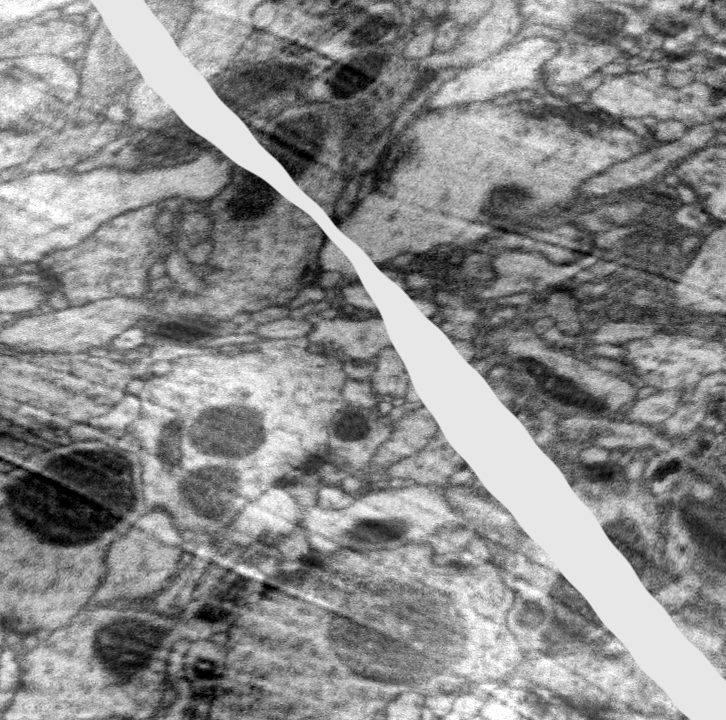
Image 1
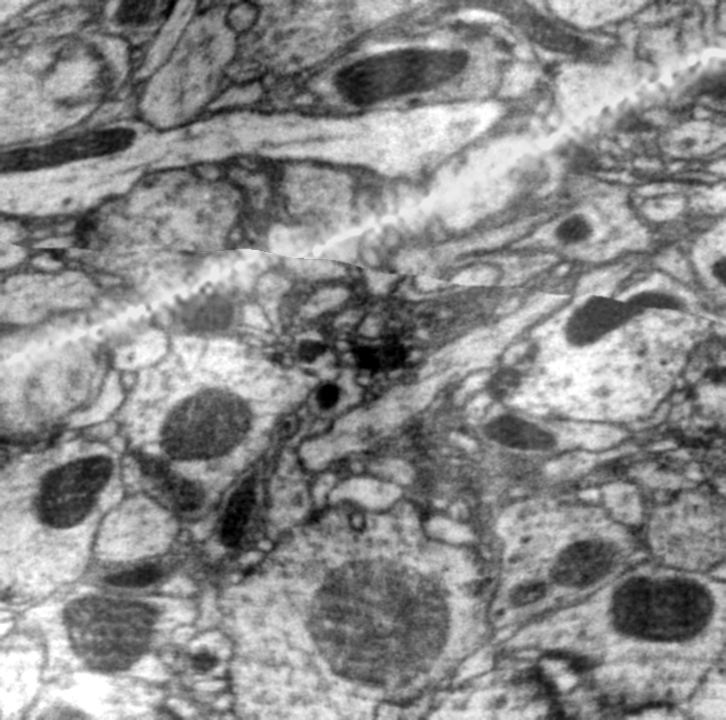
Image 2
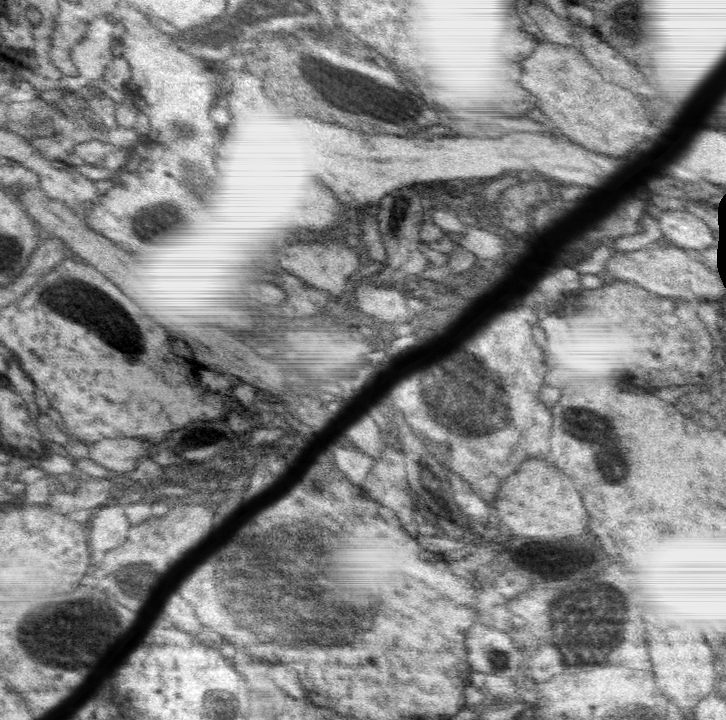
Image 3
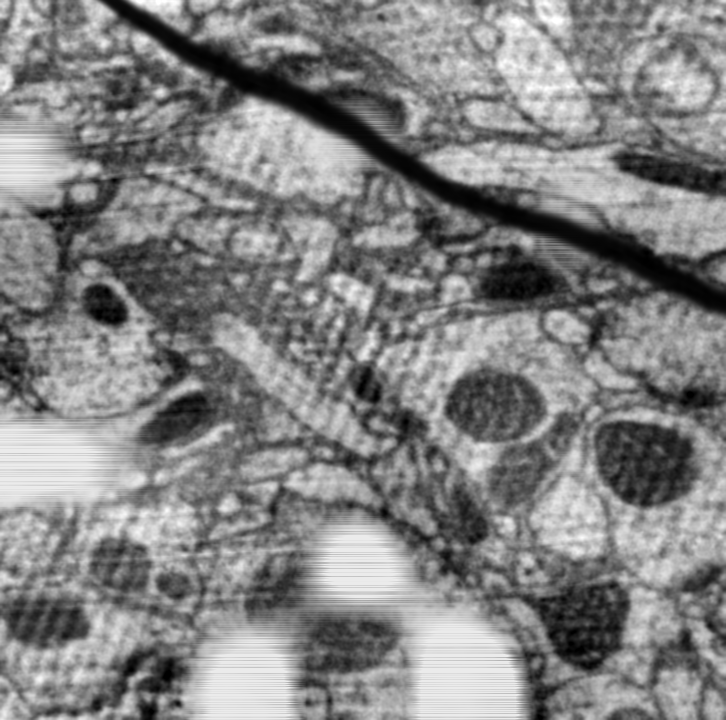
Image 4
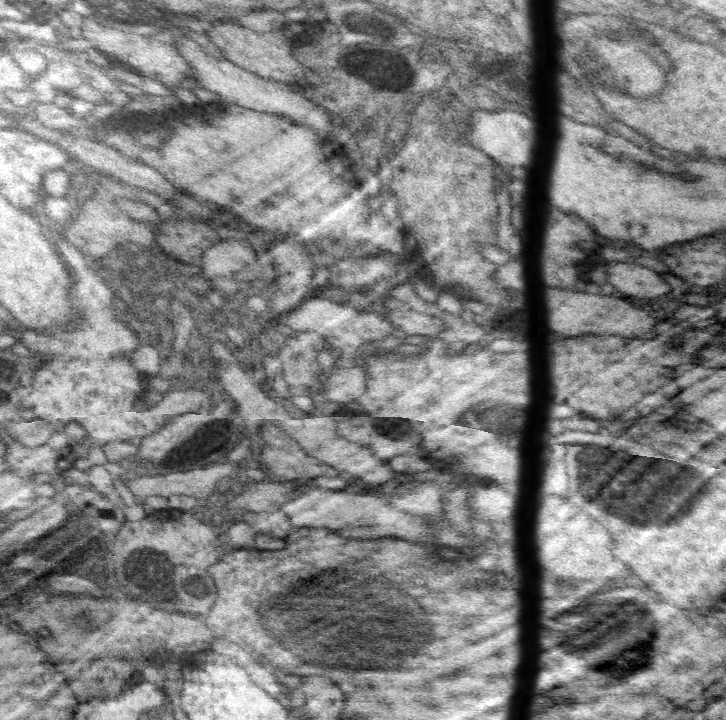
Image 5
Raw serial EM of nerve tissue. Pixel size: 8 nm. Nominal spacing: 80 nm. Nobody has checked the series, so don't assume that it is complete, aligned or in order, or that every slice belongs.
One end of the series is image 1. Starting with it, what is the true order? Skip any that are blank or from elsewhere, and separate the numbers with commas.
1, 5, 4, 2, 3

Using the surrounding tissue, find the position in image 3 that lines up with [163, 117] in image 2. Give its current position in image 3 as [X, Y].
[617, 141]

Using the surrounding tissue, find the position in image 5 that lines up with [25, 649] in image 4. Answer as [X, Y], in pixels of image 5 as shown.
[69, 640]

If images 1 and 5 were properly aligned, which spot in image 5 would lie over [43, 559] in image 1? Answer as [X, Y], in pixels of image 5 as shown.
[691, 543]

